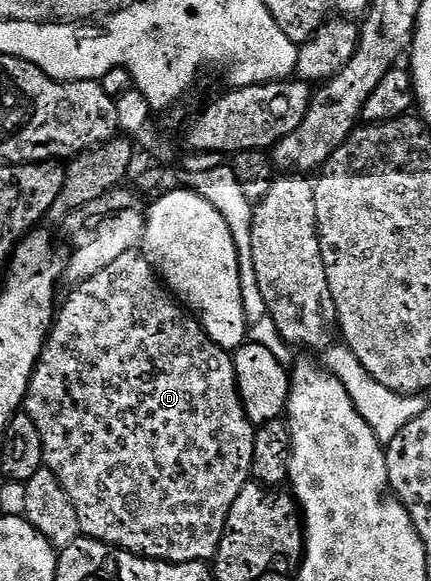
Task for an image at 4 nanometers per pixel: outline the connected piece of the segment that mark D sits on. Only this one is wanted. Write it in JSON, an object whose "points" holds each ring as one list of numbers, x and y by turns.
{"points":[[137,249,127,251,127,255,119,255,111,267,103,267,99,275,80,282,74,289,77,290,66,301,64,298,56,314,55,324,37,362,23,406,35,427,39,427,39,435,43,439,44,468,53,472,63,491,67,491,79,515,84,536,94,537,117,549,126,549,129,553,152,557,154,561,172,561,175,565,192,561,212,562,225,534,231,507,235,507,235,499,239,499,243,487,250,484,255,451,255,427,247,419,237,390,237,376,230,350,219,347,209,338,200,321,182,308,177,298,165,288,149,258]]}

